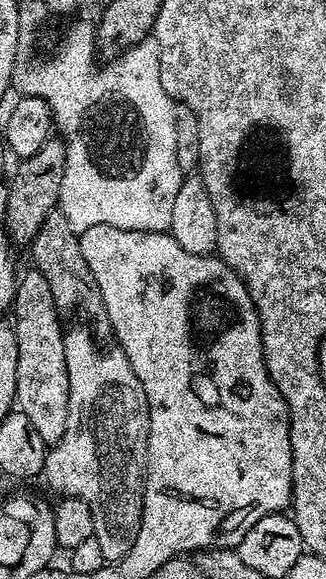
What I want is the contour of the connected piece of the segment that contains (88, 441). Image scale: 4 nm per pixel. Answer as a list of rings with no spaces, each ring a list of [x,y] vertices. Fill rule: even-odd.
[[[68,328],[64,334],[64,353],[70,378],[70,402],[68,403],[68,417],[66,418],[66,430],[59,443],[48,453],[48,461],[44,463],[43,475],[48,476],[48,484],[54,491],[60,492],[61,497],[85,500],[90,506],[90,514],[94,518],[94,536],[98,546],[102,546],[102,558],[105,562],[121,560],[131,551],[136,542],[136,535],[140,532],[140,522],[144,519],[144,469],[146,467],[146,445],[148,442],[148,399],[142,390],[142,382],[134,374],[128,359],[119,350],[103,352],[96,345],[96,340],[84,328]]]

